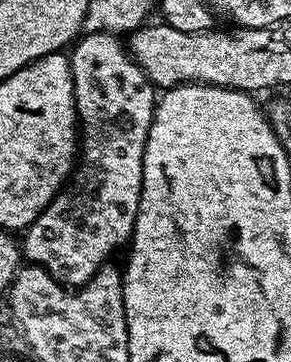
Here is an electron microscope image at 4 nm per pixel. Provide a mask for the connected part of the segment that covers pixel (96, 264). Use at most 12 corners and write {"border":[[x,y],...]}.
{"border":[[105,31],[70,62],[78,166],[22,255],[79,289],[131,240],[158,91]]}

